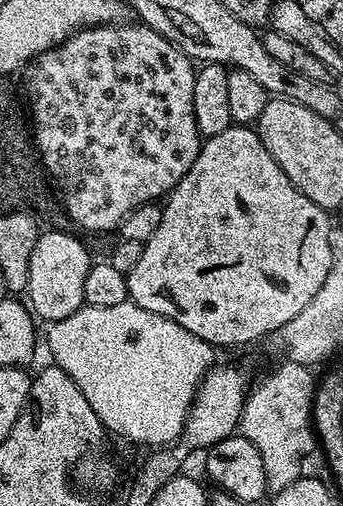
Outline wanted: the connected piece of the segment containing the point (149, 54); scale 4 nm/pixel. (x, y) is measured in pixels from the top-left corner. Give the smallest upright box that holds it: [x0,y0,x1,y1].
[23,22,203,232]

